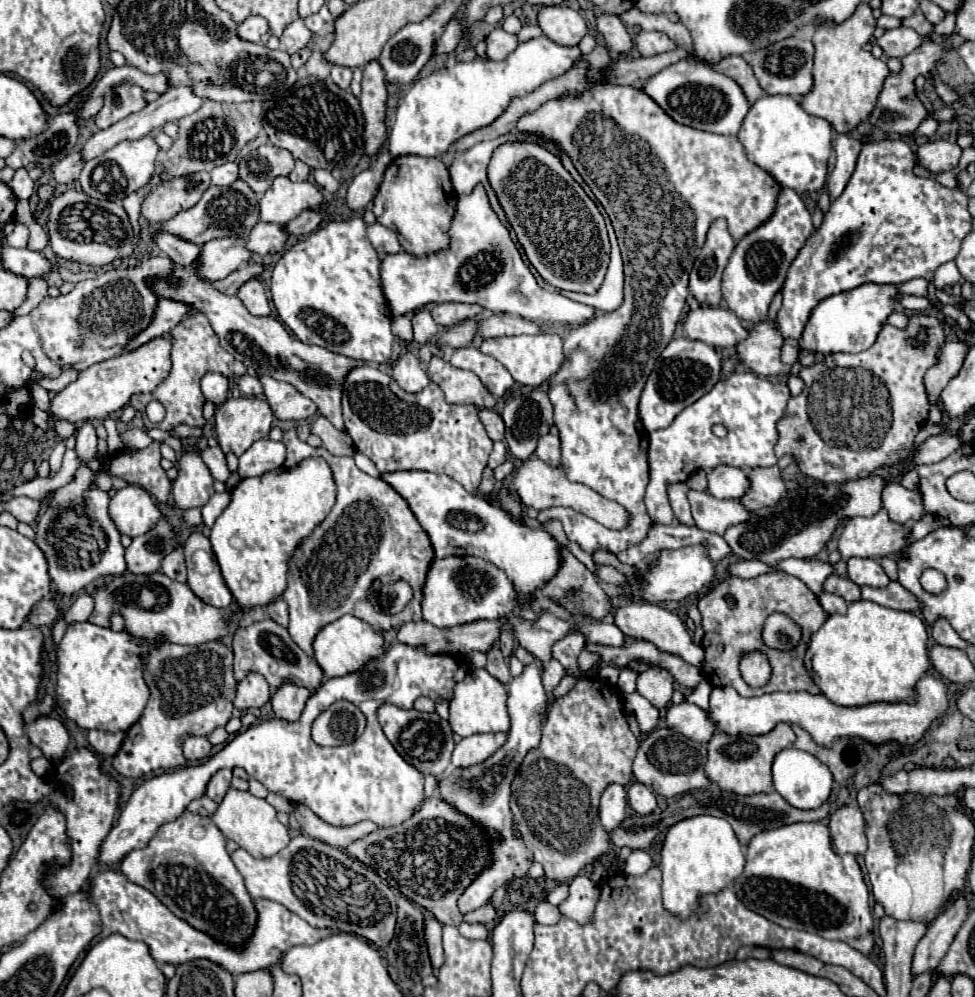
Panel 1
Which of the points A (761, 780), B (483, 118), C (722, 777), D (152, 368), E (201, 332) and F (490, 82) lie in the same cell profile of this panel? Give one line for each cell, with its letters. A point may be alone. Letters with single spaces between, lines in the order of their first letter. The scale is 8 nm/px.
A C
B F
D
E

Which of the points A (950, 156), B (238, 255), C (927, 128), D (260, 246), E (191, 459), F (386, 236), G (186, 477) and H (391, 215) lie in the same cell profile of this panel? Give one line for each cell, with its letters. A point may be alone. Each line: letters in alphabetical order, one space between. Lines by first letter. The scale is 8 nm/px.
A
B
C
D
E G
F
H

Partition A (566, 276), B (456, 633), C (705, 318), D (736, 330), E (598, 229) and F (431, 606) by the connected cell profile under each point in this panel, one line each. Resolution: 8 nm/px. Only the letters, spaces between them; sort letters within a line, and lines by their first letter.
A E
B
C D
F

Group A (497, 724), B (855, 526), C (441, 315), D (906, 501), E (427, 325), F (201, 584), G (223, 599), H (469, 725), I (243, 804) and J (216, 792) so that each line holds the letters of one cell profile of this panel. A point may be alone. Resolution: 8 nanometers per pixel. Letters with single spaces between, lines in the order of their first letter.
A H
B
C
D
E
F G
I
J

